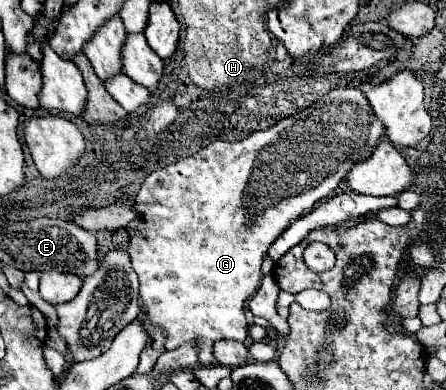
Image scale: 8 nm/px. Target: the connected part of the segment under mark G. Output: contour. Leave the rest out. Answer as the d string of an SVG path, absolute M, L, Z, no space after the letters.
M335 87L305 111L289 115L273 127L255 131L235 143L215 141L187 159L153 171L141 185L135 199L139 211L127 229L131 233L133 269L141 283L141 305L149 321L167 333L165 349L197 341L201 363L215 365L217 361L211 353L215 341L245 341L247 319L243 305L255 295L263 279L263 255L295 217L309 213L315 203L343 181L355 161L367 159L381 137L383 123L375 119L365 93L357 87Z

